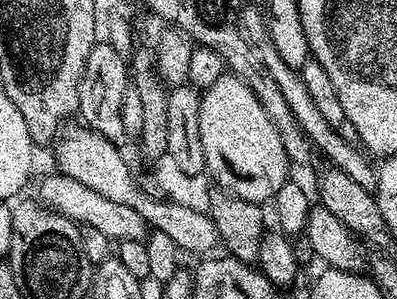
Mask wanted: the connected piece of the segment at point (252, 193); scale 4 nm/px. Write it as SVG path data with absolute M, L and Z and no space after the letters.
M226 72L218 80L218 84L211 86L209 90L203 91L200 100L200 112L198 114L198 130L202 136L202 152L206 152L206 164L208 165L207 173L213 174L216 177L215 185L223 188L229 194L236 194L242 200L247 202L254 202L257 204L264 204L264 201L271 199L278 192L278 188L282 188L282 184L289 181L290 174L290 163L286 156L286 148L282 148L282 136L278 136L278 128L274 128L274 124L270 120L270 116L266 114L266 108L260 102L260 98L254 94L252 87L244 82L243 79L236 76L232 72Z

